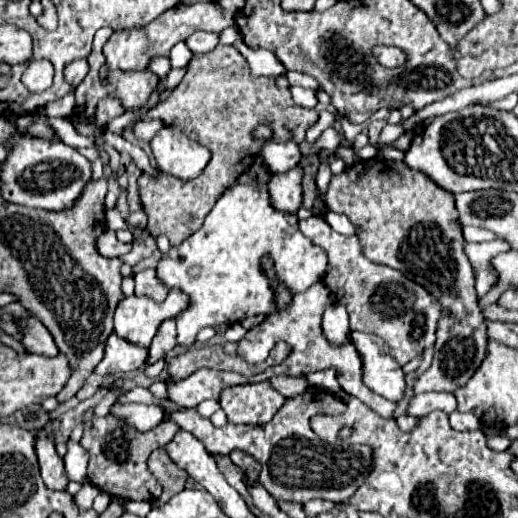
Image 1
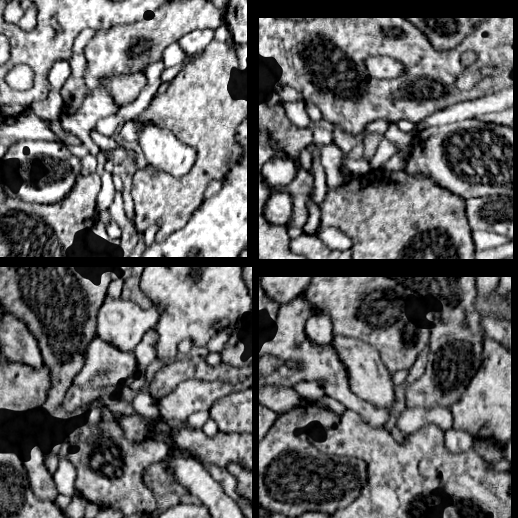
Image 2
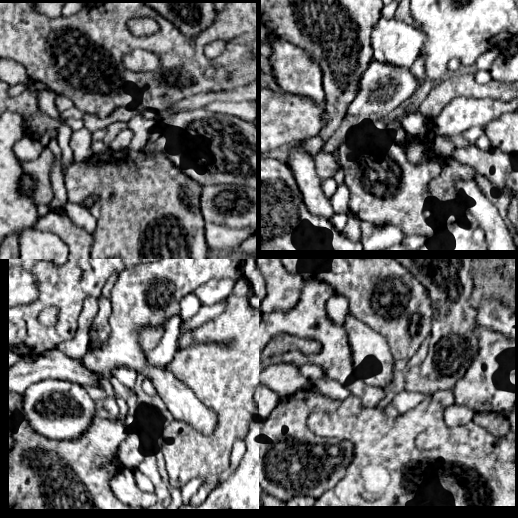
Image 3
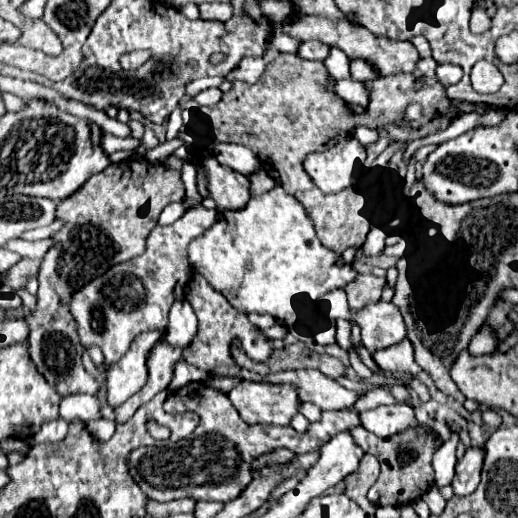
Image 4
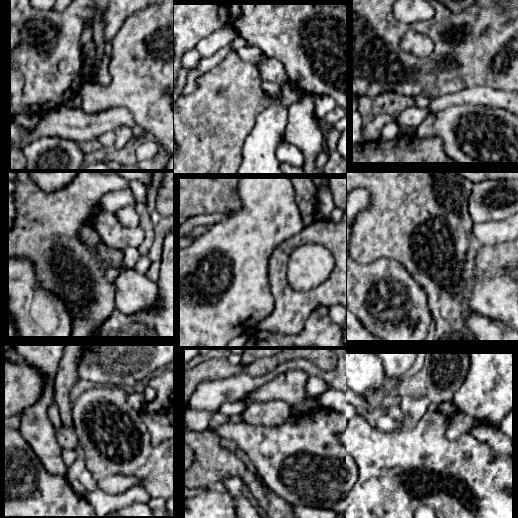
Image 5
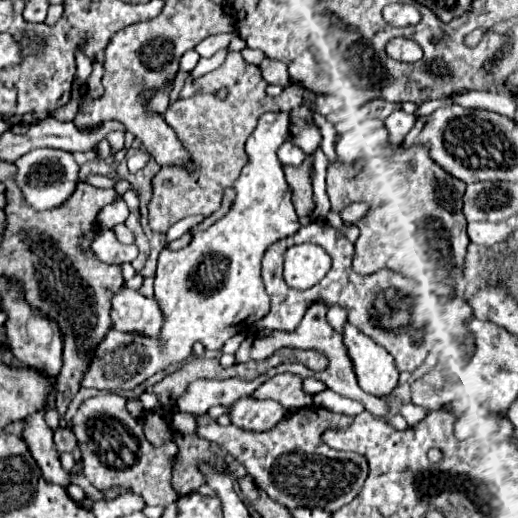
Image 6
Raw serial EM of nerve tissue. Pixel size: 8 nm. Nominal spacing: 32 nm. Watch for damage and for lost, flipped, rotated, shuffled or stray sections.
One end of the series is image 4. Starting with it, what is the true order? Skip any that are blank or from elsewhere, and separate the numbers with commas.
4, 1, 2, 3, 6, 5

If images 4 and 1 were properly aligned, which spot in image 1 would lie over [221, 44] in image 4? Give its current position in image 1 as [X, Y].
[288, 36]

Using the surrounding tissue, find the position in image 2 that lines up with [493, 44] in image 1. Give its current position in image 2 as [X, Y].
[486, 58]

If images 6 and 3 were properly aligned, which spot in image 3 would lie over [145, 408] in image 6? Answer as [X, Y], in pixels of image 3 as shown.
[406, 133]

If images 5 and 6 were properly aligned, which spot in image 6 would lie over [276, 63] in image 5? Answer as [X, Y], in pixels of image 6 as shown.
[278, 65]

